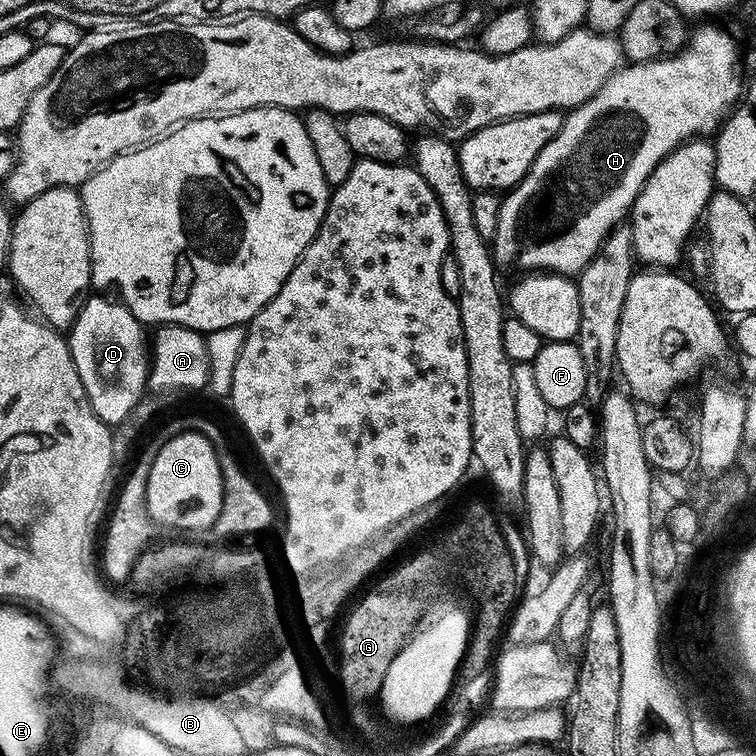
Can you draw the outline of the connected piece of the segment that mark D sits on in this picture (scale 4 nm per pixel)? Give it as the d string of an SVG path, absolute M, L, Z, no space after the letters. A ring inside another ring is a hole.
M89 295L81 304L80 313L76 315L76 321L72 324L70 335L67 337L68 349L72 351L78 378L82 378L82 386L86 390L94 414L103 424L115 426L126 418L126 414L130 414L130 410L134 410L136 404L145 399L150 356L146 351L145 329L140 321L134 318L134 314L130 314L128 307L119 299L107 300L104 297L107 295L96 295L100 296Z

